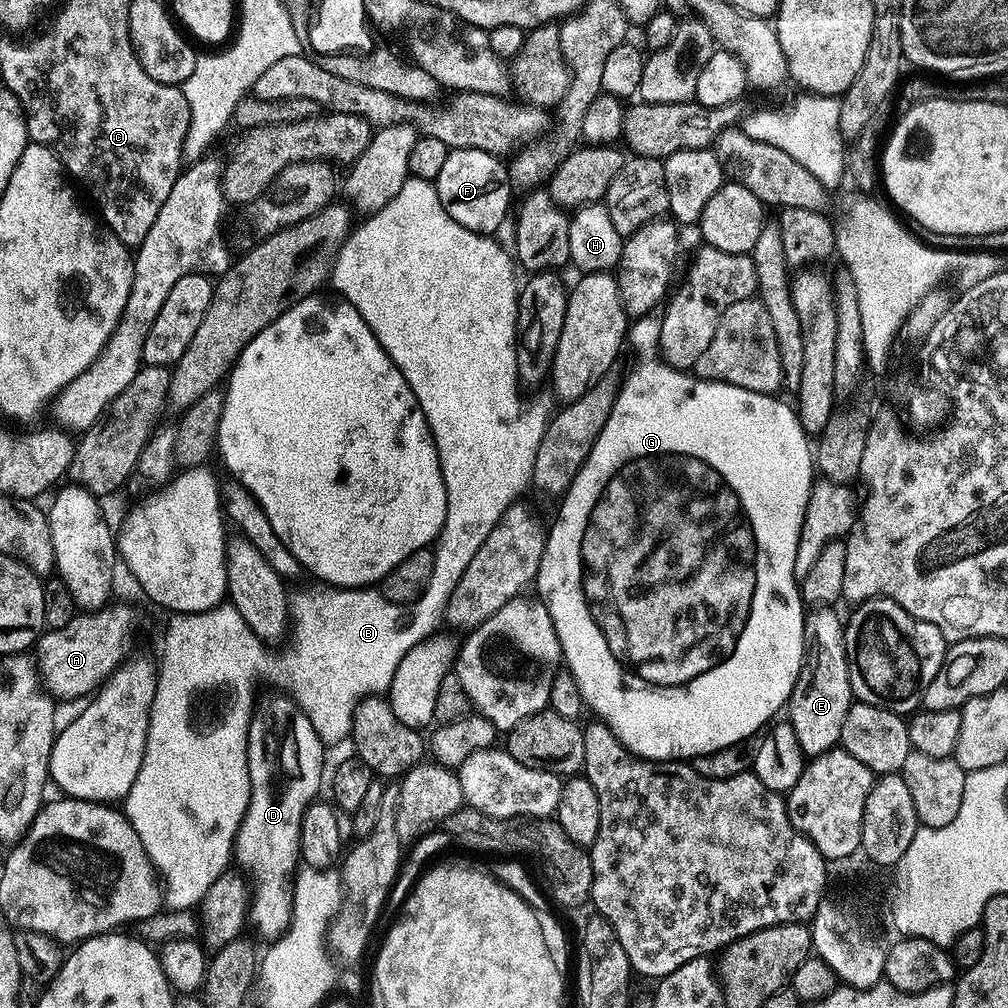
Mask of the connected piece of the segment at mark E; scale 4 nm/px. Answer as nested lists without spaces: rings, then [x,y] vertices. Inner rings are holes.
[[[820,606],[805,615],[804,665],[800,667],[798,682],[786,705],[787,723],[791,724],[794,734],[798,734],[798,746],[808,758],[820,756],[839,745],[842,722],[846,722],[846,714],[854,702],[844,641],[845,621],[832,611],[836,610]]]

